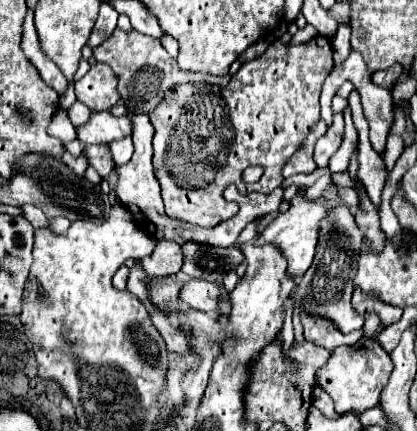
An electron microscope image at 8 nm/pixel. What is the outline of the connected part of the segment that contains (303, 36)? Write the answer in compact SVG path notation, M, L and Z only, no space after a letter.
M307 24L305 28L299 28L299 30L297 30L297 34L293 36L291 44L303 44L303 42L309 42L309 40L315 38L315 36L317 36L315 28L311 28L311 24Z

